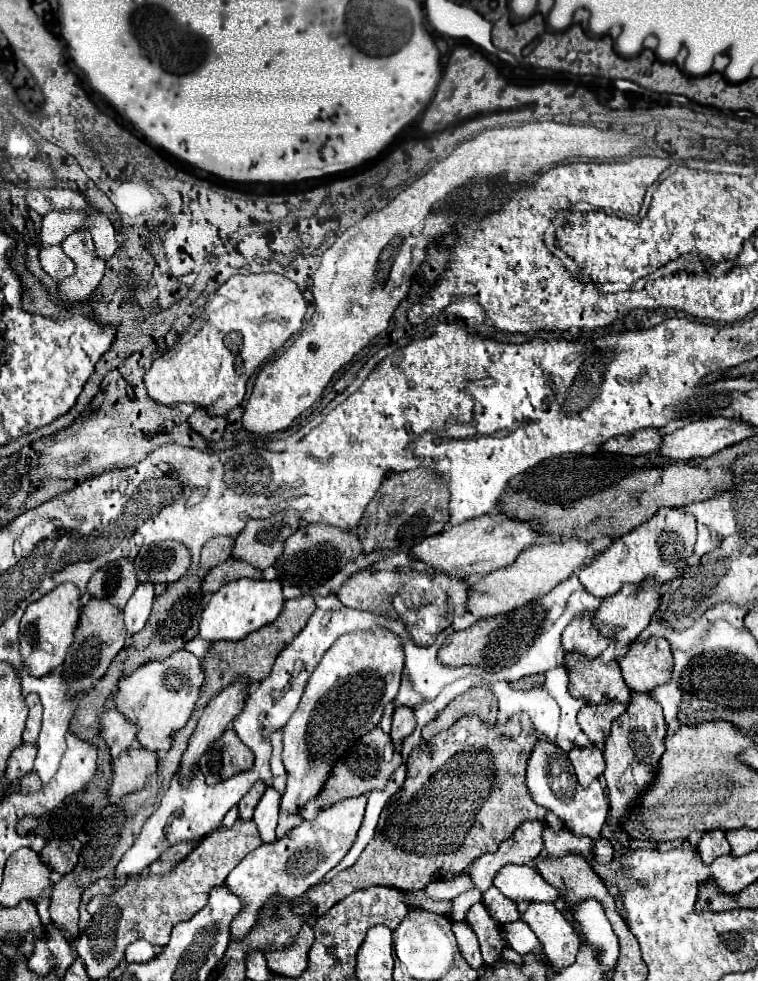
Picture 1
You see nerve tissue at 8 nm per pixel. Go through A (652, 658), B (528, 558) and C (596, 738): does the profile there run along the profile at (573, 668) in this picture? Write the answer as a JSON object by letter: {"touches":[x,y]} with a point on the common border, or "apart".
{"A":{"touches":[622,677]},"B":"apart","C":{"touches":[606,703]}}

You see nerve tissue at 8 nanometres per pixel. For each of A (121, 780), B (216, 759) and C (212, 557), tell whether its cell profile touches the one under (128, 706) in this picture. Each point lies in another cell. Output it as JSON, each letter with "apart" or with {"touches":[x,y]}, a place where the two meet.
{"A":{"touches":[148,749]},"B":"apart","C":"apart"}

